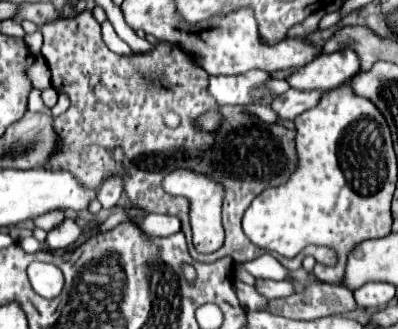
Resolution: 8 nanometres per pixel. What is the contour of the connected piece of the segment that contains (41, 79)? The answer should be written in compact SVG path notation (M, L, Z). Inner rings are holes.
M36 56L36 62L34 62L34 66L28 70L28 76L30 76L34 88L44 90L44 88L52 86L52 84L50 84L50 72L48 72L48 66L46 66L44 56Z

